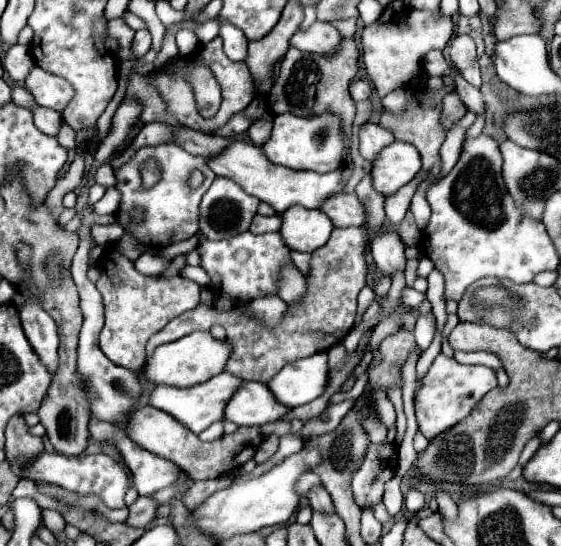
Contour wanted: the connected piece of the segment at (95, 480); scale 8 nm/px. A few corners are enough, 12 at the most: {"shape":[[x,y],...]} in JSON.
{"shape":[[44,451],[28,479],[124,507],[128,473],[108,455]]}

